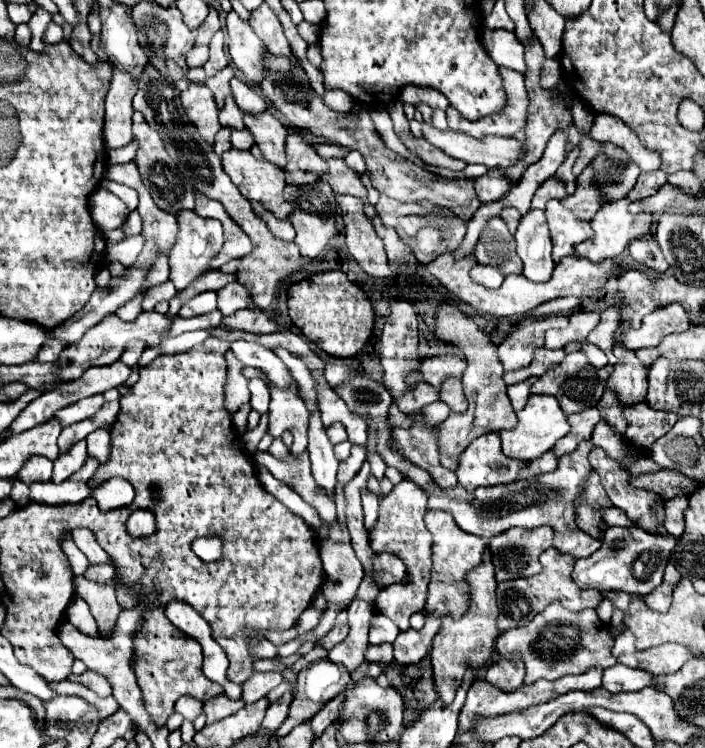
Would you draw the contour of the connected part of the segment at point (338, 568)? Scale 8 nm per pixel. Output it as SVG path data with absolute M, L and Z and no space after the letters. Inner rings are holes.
M338 522L332 526L328 538L326 538L326 540L322 542L322 546L320 546L320 558L322 558L324 572L326 572L326 580L324 580L324 584L322 584L322 588L320 588L320 594L326 598L326 608L324 608L324 612L322 612L322 616L320 616L318 626L314 628L314 634L312 634L310 640L308 640L306 644L302 644L302 648L298 650L300 654L310 652L310 650L314 648L314 642L316 642L318 638L326 636L326 634L332 630L338 612L340 612L344 606L348 606L350 600L356 596L358 584L360 584L362 576L364 576L364 572L362 572L362 564L360 564L360 560L356 558L352 546L350 546L350 534L348 534L348 530L340 528Z

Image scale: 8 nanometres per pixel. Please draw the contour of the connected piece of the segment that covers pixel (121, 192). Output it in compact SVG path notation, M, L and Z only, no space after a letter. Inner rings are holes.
M106 178L100 182L100 186L106 188L106 190L110 190L112 194L116 194L130 210L136 208L136 204L138 204L138 194L136 194L132 188L122 186L122 184L116 184L116 182L110 182L110 180L106 180Z

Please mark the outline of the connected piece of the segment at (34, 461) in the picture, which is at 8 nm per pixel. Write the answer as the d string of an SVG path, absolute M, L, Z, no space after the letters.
M30 456L24 468L18 472L18 480L22 480L24 484L52 480L52 460L44 456Z

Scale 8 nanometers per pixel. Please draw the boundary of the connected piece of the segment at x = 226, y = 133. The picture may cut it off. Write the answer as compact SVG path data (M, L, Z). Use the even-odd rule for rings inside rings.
M227 128L220 129L215 135L215 141L212 146L213 152L221 156L224 152L229 150L232 145L230 142L231 131Z

